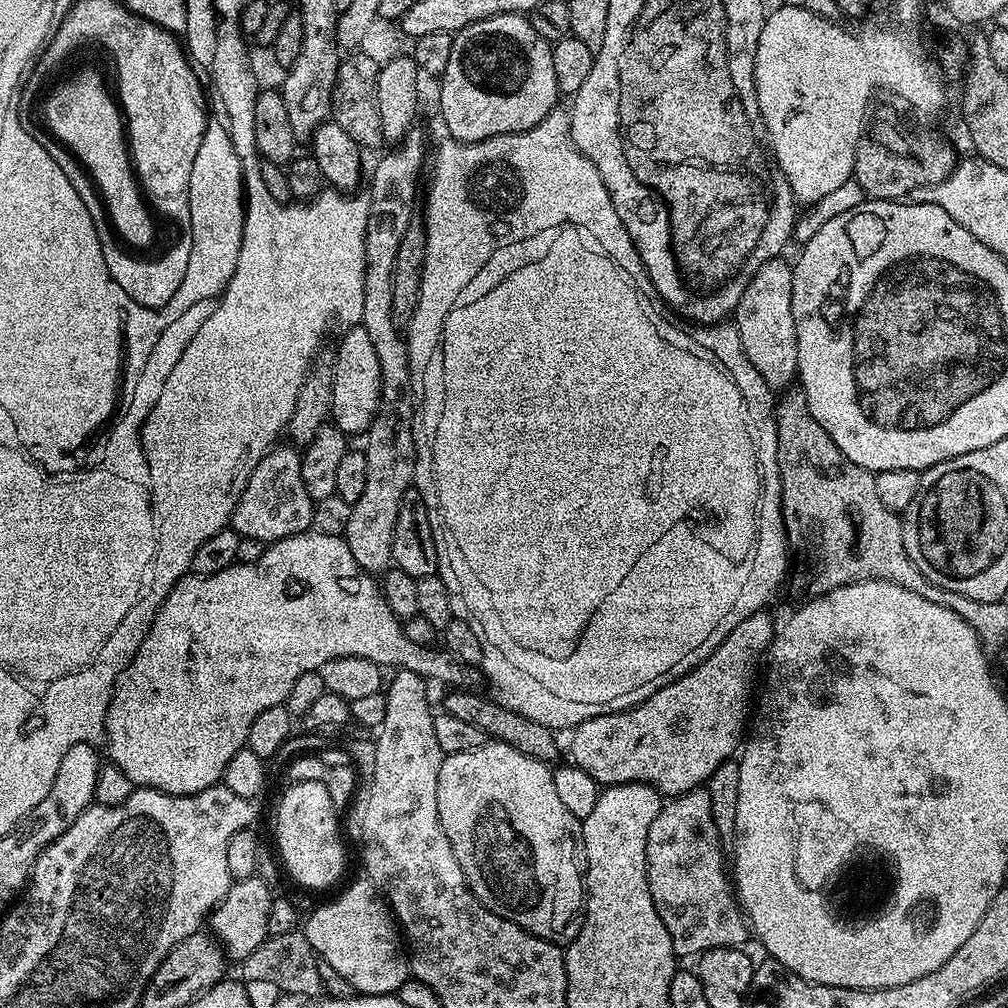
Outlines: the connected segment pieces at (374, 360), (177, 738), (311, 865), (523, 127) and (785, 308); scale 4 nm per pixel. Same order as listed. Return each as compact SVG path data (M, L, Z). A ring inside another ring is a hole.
M353 326L343 335L332 370L334 402L330 420L349 437L355 438L359 432L360 435L367 433L368 427L376 417L376 411L380 405L380 371L378 370L378 354L374 354L370 334L366 334L363 326Z
M311 530L299 532L290 538L282 538L274 544L267 545L262 558L258 558L258 562L246 562L245 564L237 562L226 570L218 570L218 574L209 576L185 574L168 591L168 597L157 610L154 622L142 646L138 646L138 654L134 654L130 666L126 666L122 674L118 674L116 685L112 687L112 697L108 703L108 713L104 723L104 735L106 745L108 744L107 759L116 764L118 770L122 770L122 774L126 774L126 778L130 778L134 786L153 788L171 796L189 796L198 794L207 788L217 787L224 779L224 771L230 758L234 758L238 750L246 747L250 725L254 723L254 718L258 718L262 710L270 710L270 706L284 704L290 690L294 687L294 682L298 682L302 674L317 671L326 662L347 656L366 658L388 670L405 668L418 674L426 682L437 680L440 684L449 684L447 687L452 690L475 689L475 684L481 683L482 680L481 669L470 664L463 664L462 661L456 660L449 652L439 647L418 646L418 642L410 642L410 638L406 638L402 622L392 613L392 607L386 602L381 585L377 581L375 584L372 580L375 579L369 573L364 572L362 566L358 566L358 562L354 562L354 554L350 554L350 546L344 541L343 535L331 536Z
M292 782L287 785L289 788L280 796L280 805L276 808L276 844L280 847L280 856L284 859L284 868L304 888L328 888L344 872L344 844L340 841L340 824L336 821L338 810L330 798L330 790L322 786L322 782Z
M511 12L510 14L491 16L485 20L467 24L465 28L459 29L453 35L452 41L454 46L450 50L450 63L446 65L446 70L438 77L438 84L440 84L440 116L444 119L445 126L448 127L447 135L451 139L460 140L464 144L473 144L491 136L505 136L511 132L525 132L534 126L538 126L538 122L545 120L557 107L556 100L561 99L561 94L558 90L558 81L554 79L552 44L546 38L542 38L542 34L538 34L538 30L534 30L534 26L530 26L527 15Z
M784 258L768 260L752 276L752 281L746 286L742 298L734 313L734 323L742 338L742 346L746 358L754 362L758 374L773 390L784 390L797 379L798 346L796 345L796 327L794 326L794 310L792 309L792 264Z

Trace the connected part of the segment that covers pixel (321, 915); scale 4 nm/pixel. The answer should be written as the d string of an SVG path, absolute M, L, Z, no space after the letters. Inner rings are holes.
M361 878L357 884L350 885L337 900L314 909L309 916L307 913L302 931L317 957L323 963L334 966L334 970L338 970L338 974L342 974L342 978L346 978L346 982L350 982L350 986L357 993L366 996L390 996L399 993L402 982L410 978L410 960L406 955L401 929L383 895L367 879Z

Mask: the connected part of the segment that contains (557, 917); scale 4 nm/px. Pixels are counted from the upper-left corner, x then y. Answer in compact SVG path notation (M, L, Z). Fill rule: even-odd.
M485 742L474 750L466 750L462 754L450 754L444 757L442 766L438 770L438 818L450 846L454 850L454 858L462 866L462 874L466 878L468 888L480 899L494 914L514 922L527 932L533 932L543 940L555 941L568 928L572 915L581 911L586 899L586 880L582 875L584 859L584 829L582 822L570 810L566 810L565 804L559 800L558 794L554 794L554 782L552 781L552 768L541 760L528 757L504 743Z

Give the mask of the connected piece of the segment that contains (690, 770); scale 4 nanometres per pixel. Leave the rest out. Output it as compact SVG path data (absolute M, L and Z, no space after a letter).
M768 610L750 614L750 618L742 618L742 622L730 630L728 637L702 663L650 694L650 698L641 704L621 712L583 720L571 729L571 763L586 770L586 774L590 774L590 778L594 778L601 786L648 784L664 798L681 796L707 785L714 770L718 770L722 762L733 759L745 739L746 725L750 720L748 699L752 696L752 683L756 680L756 663L759 660L761 663L762 657L769 651L777 631L777 625L772 625Z

